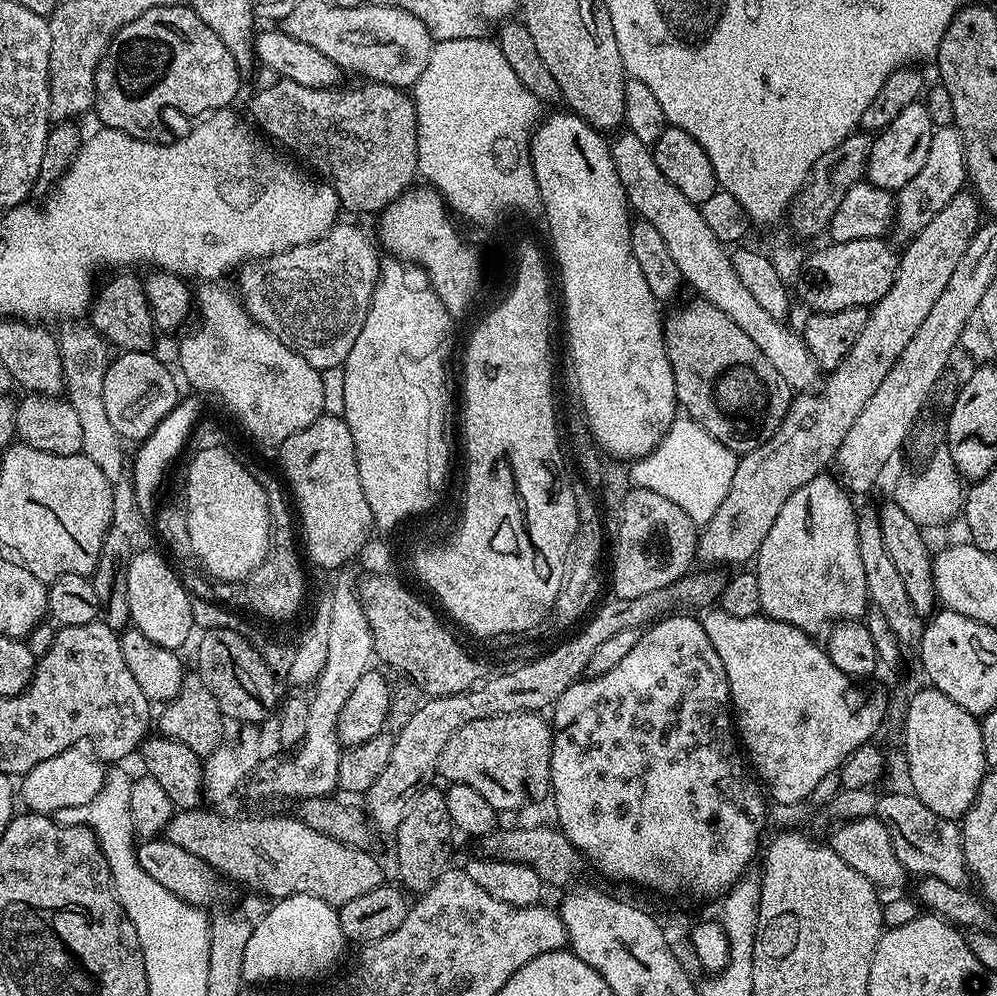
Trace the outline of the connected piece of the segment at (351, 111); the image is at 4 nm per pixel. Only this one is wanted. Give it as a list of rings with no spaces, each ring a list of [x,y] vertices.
[[[280,79],[276,85],[270,89],[256,92],[252,100],[252,116],[255,127],[259,129],[265,137],[277,140],[275,143],[281,149],[289,148],[292,152],[297,152],[300,156],[305,156],[308,159],[307,167],[309,169],[317,168],[319,175],[323,177],[327,183],[332,185],[336,191],[336,197],[340,200],[341,205],[345,209],[353,208],[356,212],[373,212],[379,214],[384,211],[384,207],[390,202],[394,202],[403,192],[413,185],[417,179],[418,173],[418,126],[416,125],[416,102],[411,95],[403,88],[395,88],[389,84],[377,84],[375,82],[356,82],[353,88],[344,88],[345,86],[337,86],[335,88],[311,88],[310,86],[298,86],[298,82],[290,82],[289,80]]]

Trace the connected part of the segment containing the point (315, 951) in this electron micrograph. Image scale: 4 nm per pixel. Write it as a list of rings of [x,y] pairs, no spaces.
[[[297,892],[281,896],[273,904],[260,921],[255,921],[250,942],[246,942],[246,957],[256,956],[257,970],[269,972],[276,980],[312,980],[330,971],[346,947],[339,911],[314,894]]]

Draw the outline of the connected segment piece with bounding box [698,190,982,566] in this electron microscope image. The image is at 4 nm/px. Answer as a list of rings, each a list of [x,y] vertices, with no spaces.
[[[961,190],[957,196],[950,198],[950,202],[946,202],[946,206],[942,206],[942,210],[938,210],[938,214],[934,214],[934,218],[923,227],[922,231],[911,237],[906,250],[904,252],[902,250],[899,255],[894,282],[890,290],[882,294],[877,304],[871,305],[866,326],[862,326],[862,334],[858,334],[854,346],[848,351],[844,361],[823,377],[819,385],[820,392],[801,391],[788,407],[779,430],[759,448],[754,448],[751,452],[743,453],[739,457],[734,478],[730,482],[730,490],[722,506],[718,506],[714,518],[710,518],[710,522],[703,525],[699,533],[698,556],[701,561],[709,560],[712,563],[709,565],[712,566],[720,566],[720,563],[740,564],[743,560],[751,561],[760,551],[766,534],[770,534],[770,526],[774,526],[774,518],[778,518],[778,510],[782,510],[786,498],[790,498],[794,490],[798,490],[815,476],[821,475],[827,469],[824,467],[835,461],[836,452],[842,446],[847,431],[854,425],[855,419],[862,413],[871,395],[878,390],[878,386],[881,386],[882,380],[889,374],[896,359],[902,354],[902,350],[905,350],[906,344],[917,333],[918,326],[922,325],[929,316],[929,311],[933,308],[934,302],[938,302],[942,290],[946,290],[946,282],[950,282],[950,274],[954,274],[962,254],[966,254],[966,246],[972,241],[972,235],[976,233],[981,223],[980,201],[971,191]]]

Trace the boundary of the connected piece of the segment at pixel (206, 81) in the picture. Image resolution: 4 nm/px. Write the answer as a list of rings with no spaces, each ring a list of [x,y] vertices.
[[[180,2],[158,6],[146,10],[146,14],[138,14],[134,22],[126,22],[126,26],[112,36],[94,74],[94,116],[101,120],[99,123],[103,127],[148,138],[159,126],[164,108],[173,108],[176,112],[185,112],[195,118],[227,109],[231,105],[228,103],[240,92],[240,76],[242,70],[234,62],[230,50],[222,46],[222,38],[218,38],[218,34],[214,34],[214,30],[210,30],[210,26],[206,26],[206,22],[202,22],[192,8]]]

